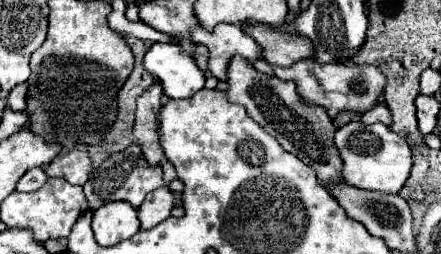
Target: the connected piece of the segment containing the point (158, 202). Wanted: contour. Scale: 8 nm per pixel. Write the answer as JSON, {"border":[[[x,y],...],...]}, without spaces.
{"border":[[[159,187],[137,209],[137,217],[141,223],[141,229],[151,229],[165,221],[173,209],[173,193],[167,187]]]}

